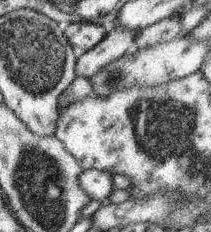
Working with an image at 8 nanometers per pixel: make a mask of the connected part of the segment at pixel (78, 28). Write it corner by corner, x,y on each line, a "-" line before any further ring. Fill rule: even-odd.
79,21
68,24
63,34
71,52
74,52
75,59
78,59
84,52
103,40
106,33
97,23

